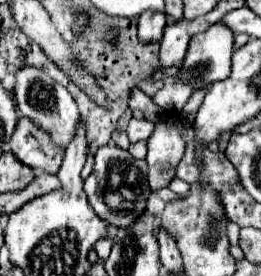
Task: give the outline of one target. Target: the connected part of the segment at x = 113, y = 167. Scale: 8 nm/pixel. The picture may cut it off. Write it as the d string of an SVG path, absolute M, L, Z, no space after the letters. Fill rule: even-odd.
M103 145L95 153L93 173L85 179L85 193L93 211L107 223L115 227L127 227L139 213L145 211L147 197L151 193L147 183L147 161L133 159L125 149L117 145Z

